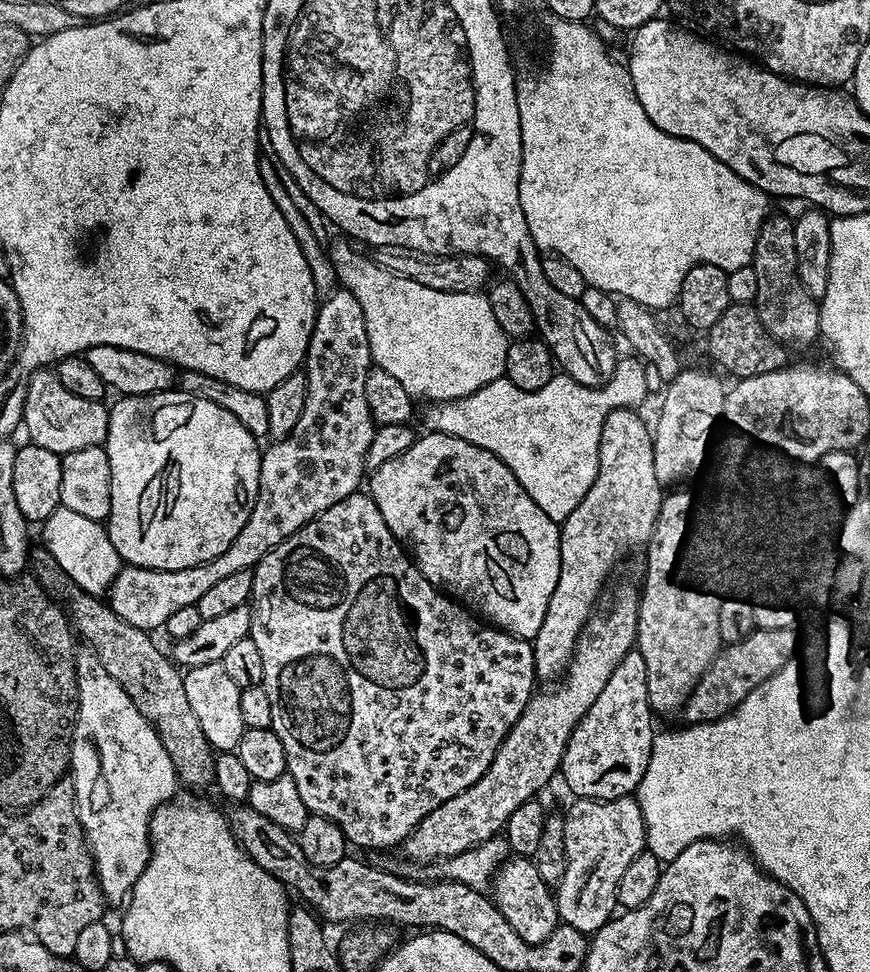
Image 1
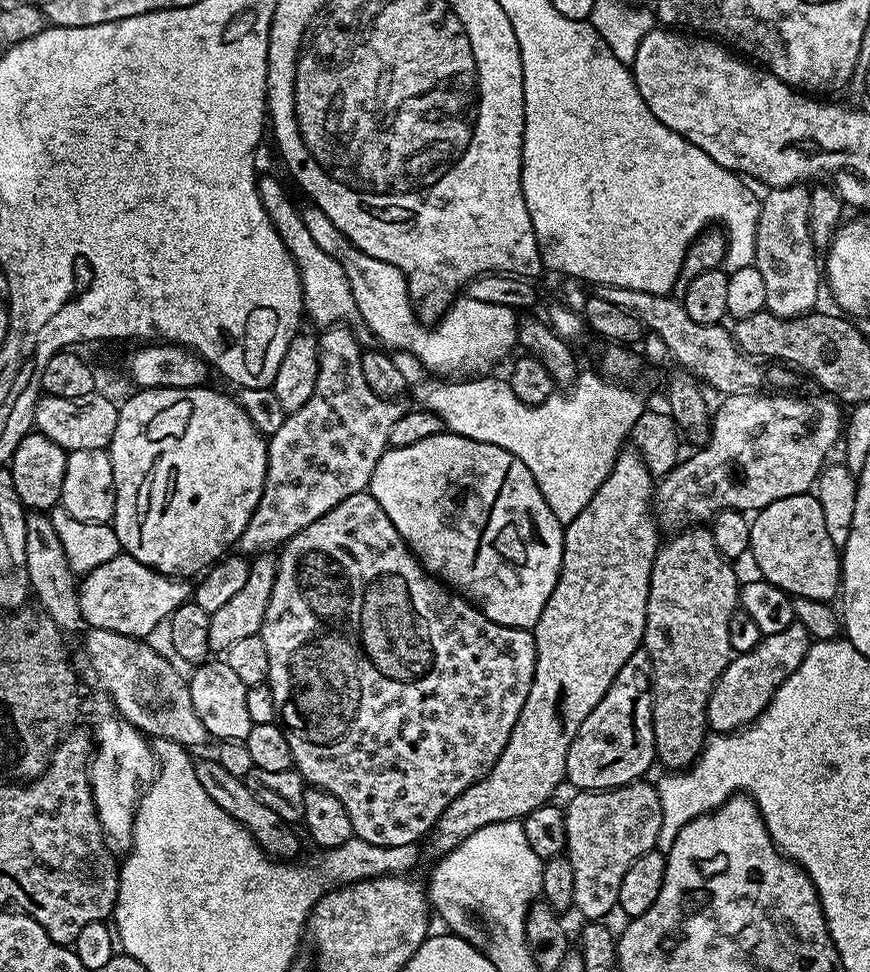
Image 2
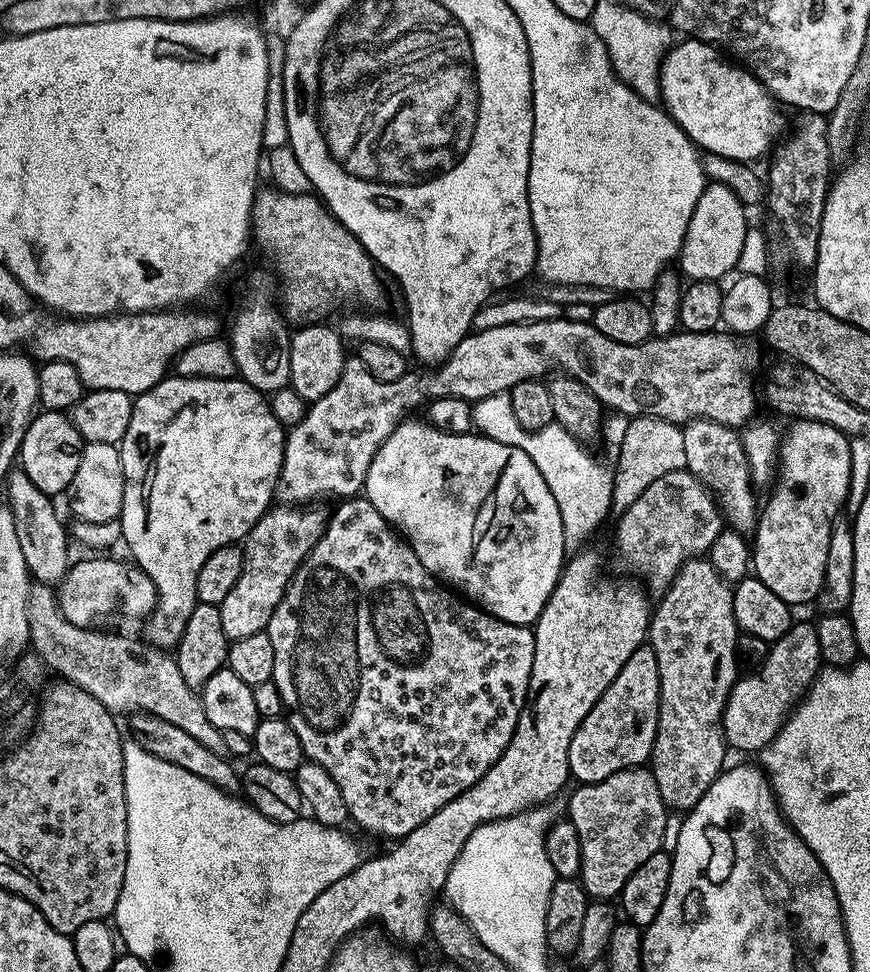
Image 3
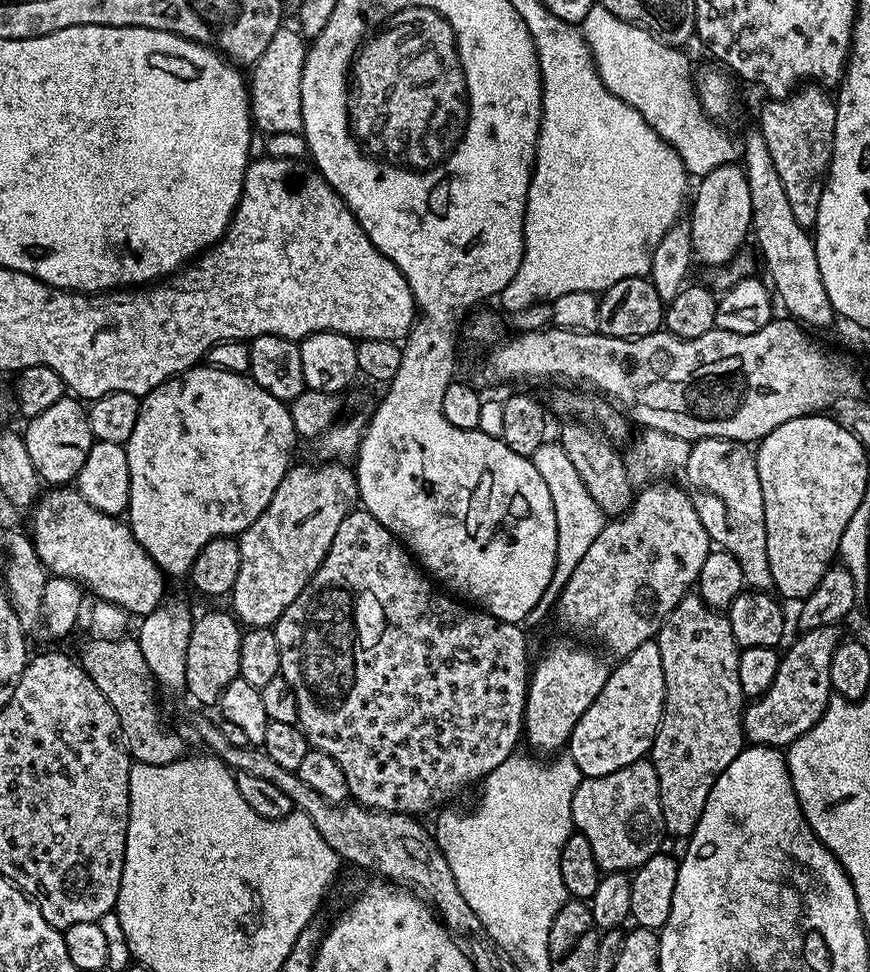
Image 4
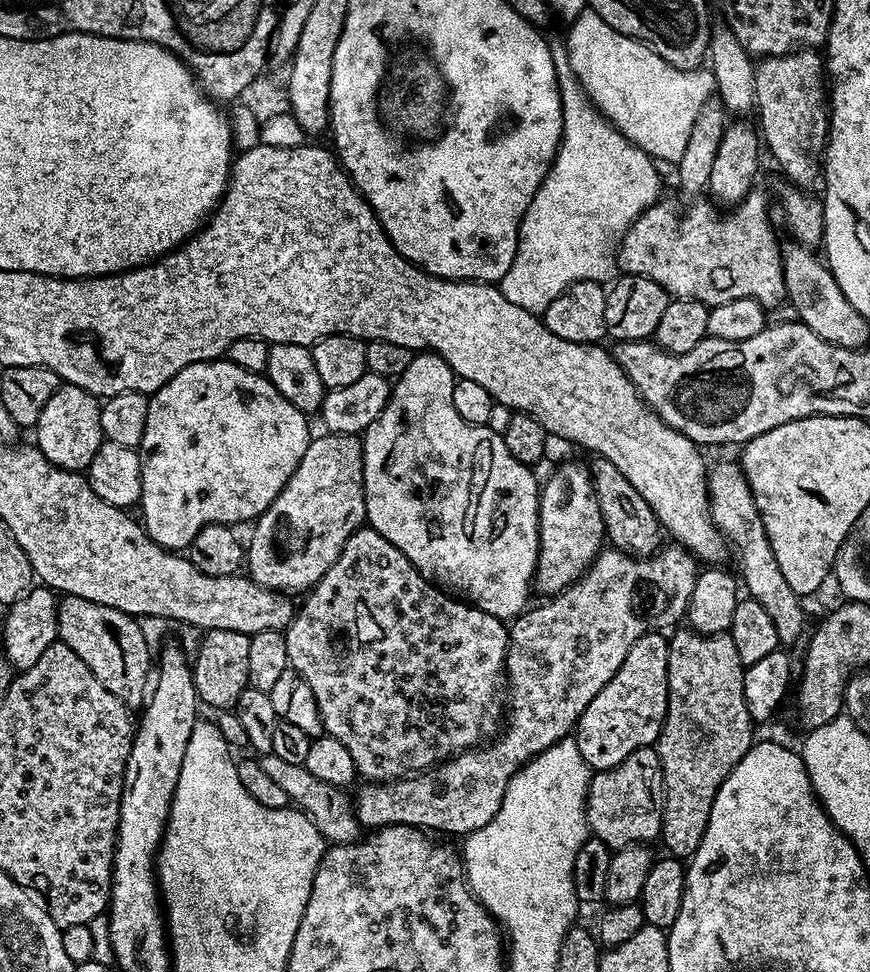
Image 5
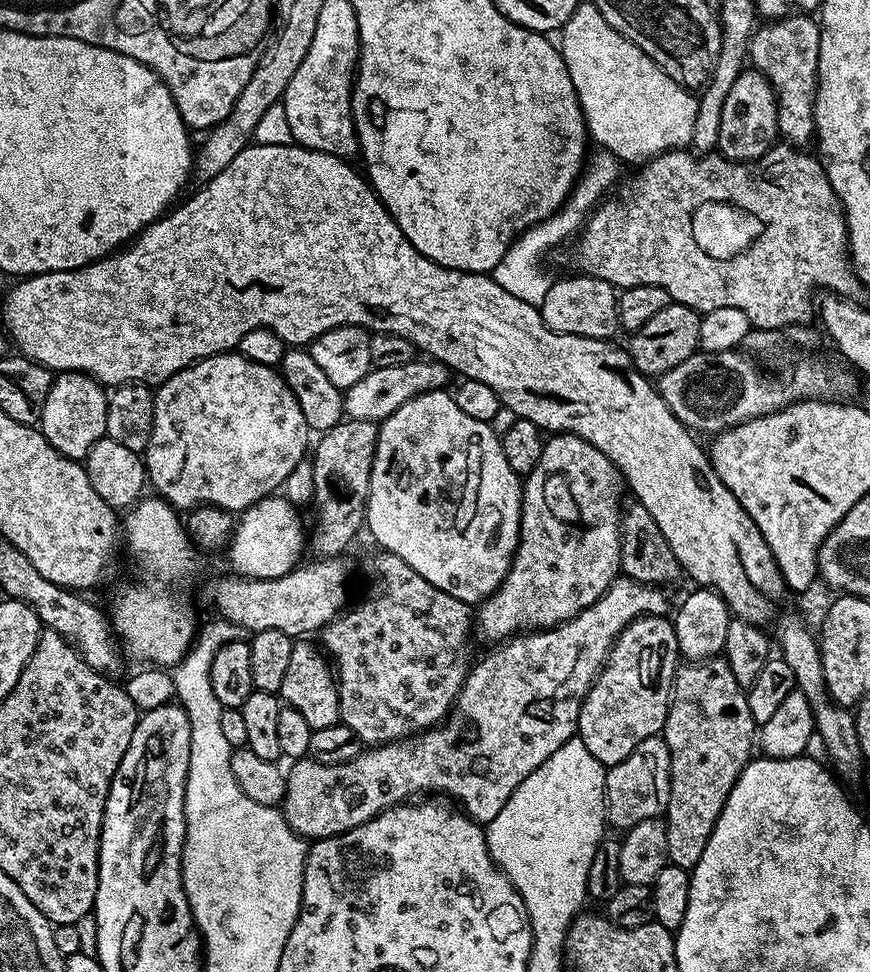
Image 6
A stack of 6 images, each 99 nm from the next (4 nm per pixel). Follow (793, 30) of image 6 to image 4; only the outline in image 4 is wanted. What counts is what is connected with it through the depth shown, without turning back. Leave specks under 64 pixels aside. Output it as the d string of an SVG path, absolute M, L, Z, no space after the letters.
M800 86L783 98L769 99L769 104L761 106L758 121L762 138L766 138L766 150L774 158L774 170L782 178L790 211L806 229L811 229L818 218L818 202L822 202L828 163L832 161L836 101L824 92L820 86Z

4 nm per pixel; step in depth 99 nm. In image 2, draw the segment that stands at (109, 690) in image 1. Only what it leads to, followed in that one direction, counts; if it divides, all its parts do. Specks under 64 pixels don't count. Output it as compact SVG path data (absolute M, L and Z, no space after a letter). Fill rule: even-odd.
M32 512L26 522L26 574L31 595L40 599L39 607L54 618L61 633L79 633L85 627L85 622L80 609L78 576L66 558L66 550L62 550L62 542L58 538L58 530L54 530L51 515L43 512ZM118 714L111 715L98 717L96 725L90 728L94 737L94 751L90 757L88 777L92 783L98 822L108 840L108 846L117 853L124 854L132 847L136 806L140 802L146 781L153 775L154 757L149 737Z

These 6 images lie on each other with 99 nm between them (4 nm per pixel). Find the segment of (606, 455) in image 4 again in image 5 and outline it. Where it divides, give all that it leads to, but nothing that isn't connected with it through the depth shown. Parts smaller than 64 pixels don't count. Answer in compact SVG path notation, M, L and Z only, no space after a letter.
M597 456L591 460L593 462L589 463L588 468L592 472L592 485L595 488L595 496L598 498L599 512L602 514L607 541L629 556L647 559L662 546L660 541L662 529L657 516L650 509L646 498L635 490L634 486L631 486L612 462Z

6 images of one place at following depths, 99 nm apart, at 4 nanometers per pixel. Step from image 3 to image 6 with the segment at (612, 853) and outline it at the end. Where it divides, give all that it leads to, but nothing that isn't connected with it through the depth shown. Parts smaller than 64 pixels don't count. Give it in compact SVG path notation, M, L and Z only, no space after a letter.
M663 735L638 742L622 762L611 765L604 778L604 794L606 820L611 827L613 824L619 830L627 830L638 826L638 822L663 817L668 811L670 798L670 750Z

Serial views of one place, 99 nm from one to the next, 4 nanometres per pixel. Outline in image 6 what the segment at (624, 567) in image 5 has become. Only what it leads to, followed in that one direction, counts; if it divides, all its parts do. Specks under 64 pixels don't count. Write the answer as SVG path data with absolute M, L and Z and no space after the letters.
M621 575L608 587L606 594L602 594L602 598L598 598L598 602L594 602L594 606L582 610L574 618L567 620L565 624L560 624L557 628L546 628L539 632L525 632L519 636L513 636L503 641L498 647L495 647L498 649L490 653L489 656L482 657L477 664L475 661L468 669L468 677L463 687L460 688L460 693L456 695L452 711L448 713L446 719L439 726L430 728L427 732L421 732L419 736L414 736L406 740L398 740L394 744L381 744L379 746L369 747L367 750L359 752L353 760L345 764L326 766L311 758L297 759L293 763L296 765L292 769L289 767L286 772L288 789L284 795L282 805L286 822L294 829L298 836L315 842L317 840L324 840L327 836L338 836L342 832L349 832L352 828L362 826L370 818L382 814L386 809L395 808L396 805L411 801L421 794L439 794L441 797L451 798L455 801L463 811L468 813L469 818L475 820L477 824L487 826L494 818L498 818L498 810L502 810L502 806L506 806L510 794L514 794L514 790L518 790L518 786L522 782L526 782L526 778L530 778L530 774L534 774L534 770L538 770L538 766L542 766L542 762L546 762L546 758L550 758L550 754L554 754L554 750L558 750L565 742L577 735L578 729L576 723L580 717L580 711L584 705L586 694L592 688L592 683L596 681L596 677L599 676L600 671L604 668L605 662L608 661L608 656L612 652L612 647L620 631L640 616L669 615L670 608L668 610L668 600L664 597L664 592L665 589L663 587L640 584L628 576Z

